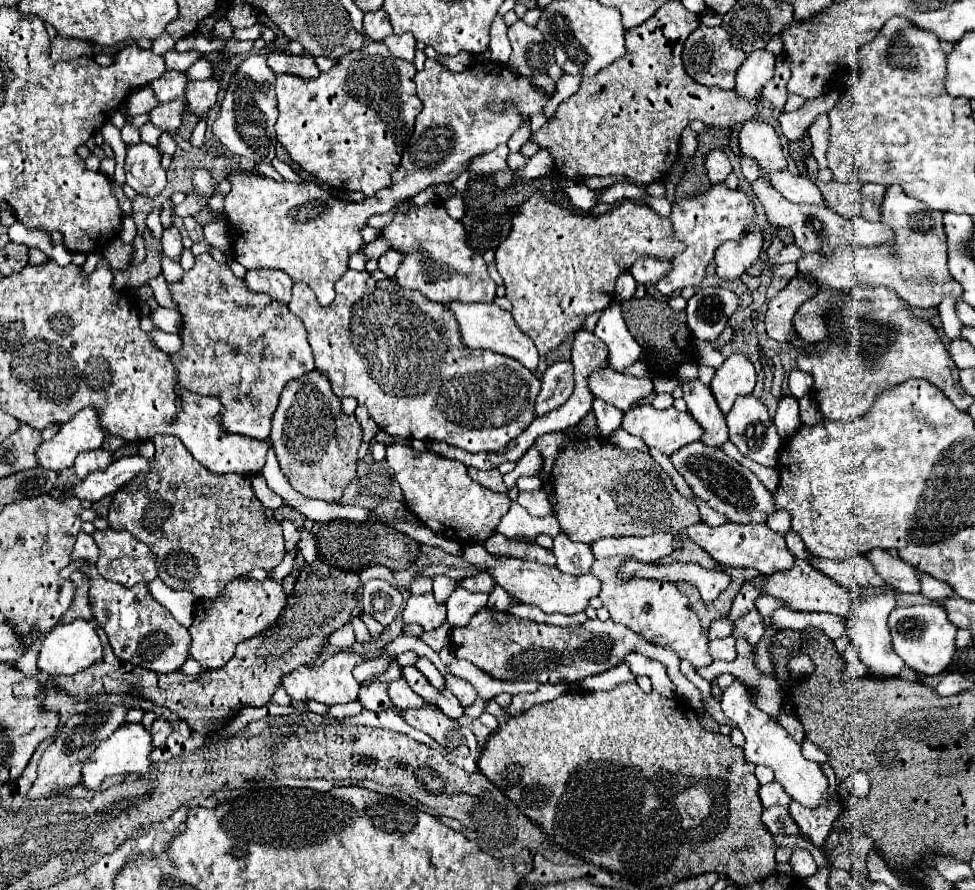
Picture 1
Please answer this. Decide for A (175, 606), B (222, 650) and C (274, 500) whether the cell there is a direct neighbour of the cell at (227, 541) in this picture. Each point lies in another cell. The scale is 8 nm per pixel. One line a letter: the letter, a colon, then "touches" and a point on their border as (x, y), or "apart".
A: touches (177, 589)
B: touches (221, 590)
C: touches (257, 497)

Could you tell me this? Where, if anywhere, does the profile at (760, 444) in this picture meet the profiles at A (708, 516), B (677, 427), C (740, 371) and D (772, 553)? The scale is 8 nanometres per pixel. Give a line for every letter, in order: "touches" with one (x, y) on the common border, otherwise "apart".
A: apart
B: apart
C: touches (735, 400)
D: apart

